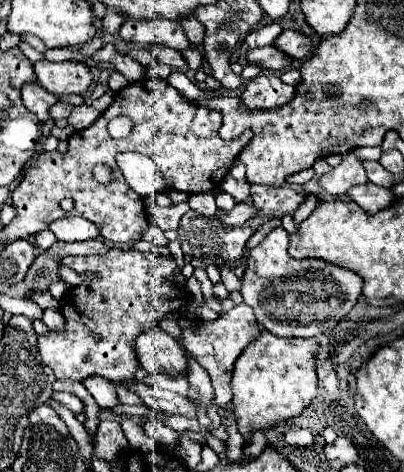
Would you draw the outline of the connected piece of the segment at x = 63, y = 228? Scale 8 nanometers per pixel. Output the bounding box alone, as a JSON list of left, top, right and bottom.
[49,216,101,242]

